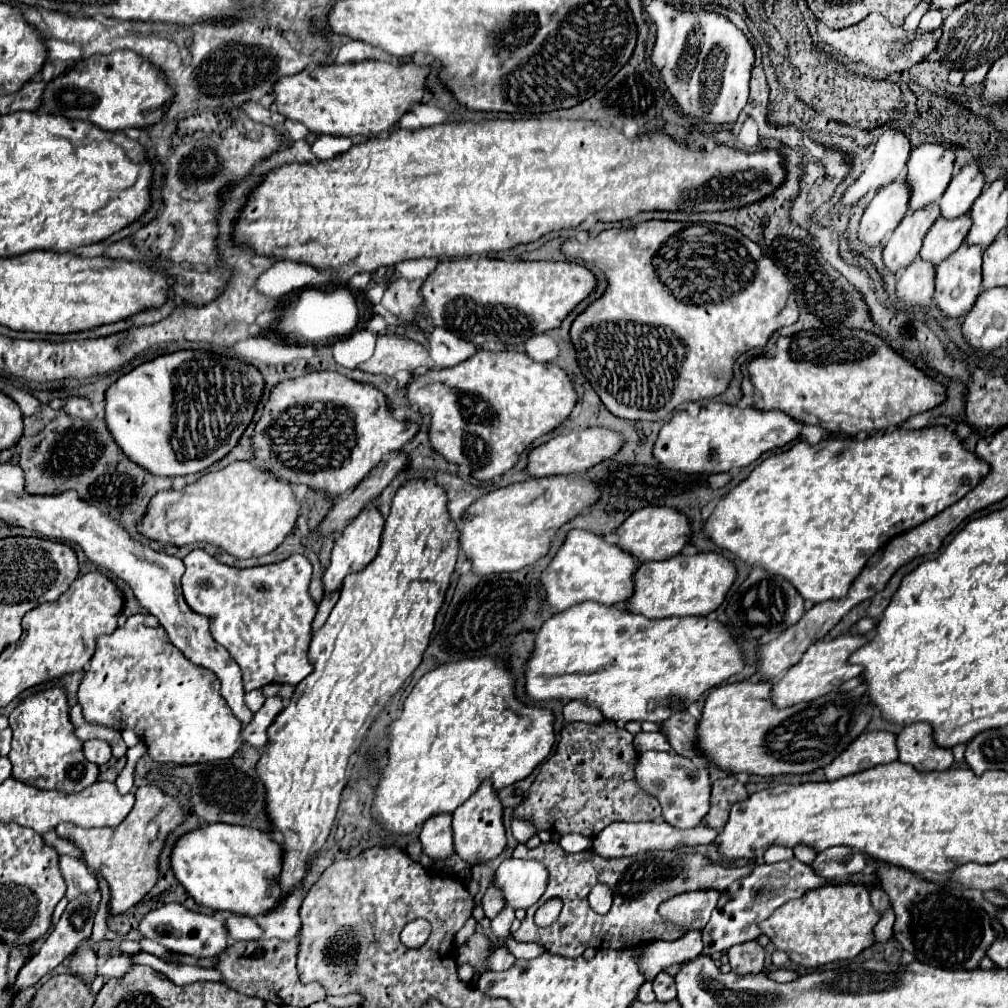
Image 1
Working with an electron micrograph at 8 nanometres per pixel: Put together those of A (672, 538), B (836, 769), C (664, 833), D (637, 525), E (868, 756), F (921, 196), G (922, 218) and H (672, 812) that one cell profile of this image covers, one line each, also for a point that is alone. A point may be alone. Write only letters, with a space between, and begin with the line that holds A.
A D
B E
C
F
G
H

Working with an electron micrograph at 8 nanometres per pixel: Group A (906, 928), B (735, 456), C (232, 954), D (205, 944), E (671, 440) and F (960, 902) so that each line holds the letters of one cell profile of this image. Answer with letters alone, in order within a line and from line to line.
A F
B E
C
D

